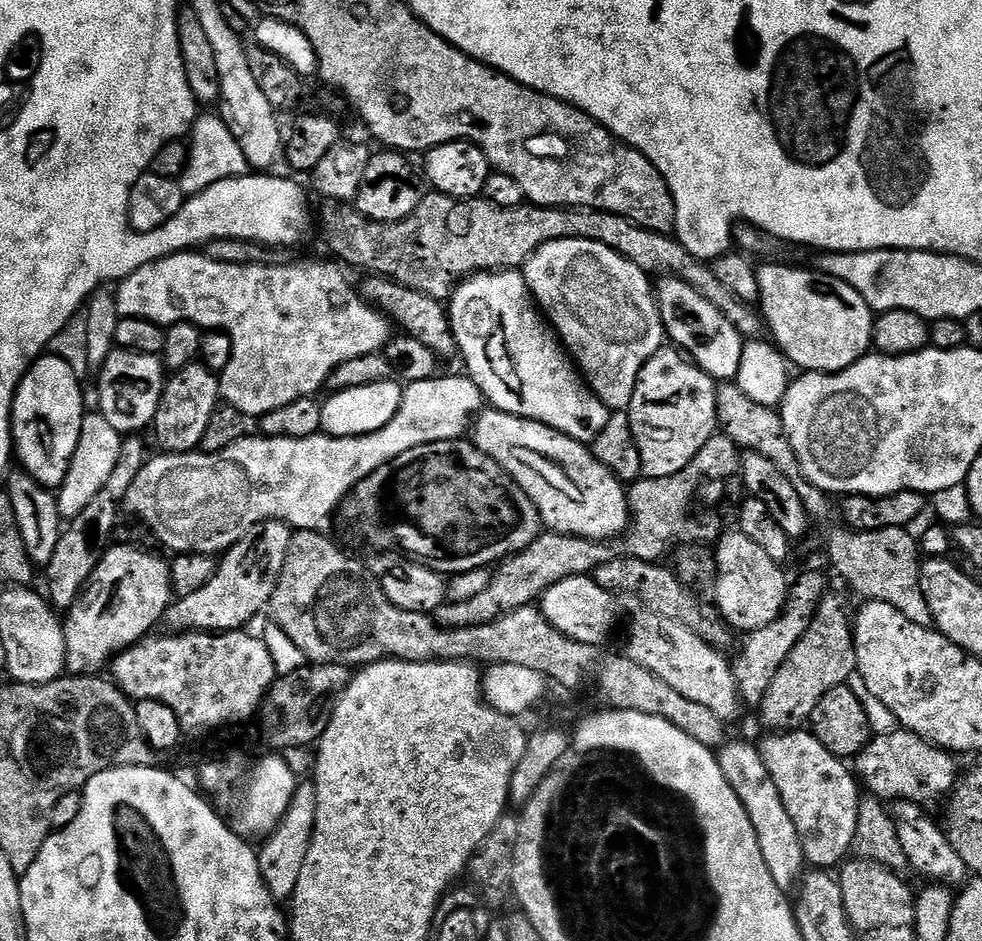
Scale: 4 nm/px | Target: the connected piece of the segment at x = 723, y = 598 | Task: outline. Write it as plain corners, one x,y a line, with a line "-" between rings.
739,530
725,531
724,535
717,541
714,551
716,553
716,565
719,576
716,579
716,594
714,602
718,604
717,611
728,625
735,631
742,630
743,633
762,629
770,622
780,616
781,610
788,600
788,589
790,587
789,577
786,578
783,568
776,560
770,558
762,546
757,546
750,538
747,538

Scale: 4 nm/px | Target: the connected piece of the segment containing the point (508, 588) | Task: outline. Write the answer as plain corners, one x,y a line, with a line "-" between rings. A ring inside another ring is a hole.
551,530
541,531
540,536
526,550
509,556
492,572
492,581
474,598
445,602
434,614
436,623
443,628
482,626
494,622
519,608
535,605
548,588
566,578
587,576
614,557
613,545
598,540
583,540
581,536
567,536

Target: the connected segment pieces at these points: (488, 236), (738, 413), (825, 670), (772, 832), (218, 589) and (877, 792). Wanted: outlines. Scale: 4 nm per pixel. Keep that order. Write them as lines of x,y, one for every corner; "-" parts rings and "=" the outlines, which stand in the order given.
435,190
424,195
418,210
414,210
414,214
410,214
410,218
402,218
402,222
390,222
389,224
374,222
370,218
366,218
355,206
342,200
324,200
321,205
320,216
318,212
318,232
320,228
329,250
333,252
331,255
339,263
352,270
361,268
364,274
384,276
387,280
406,286
410,290
418,290
441,302
447,301
451,297
461,280
475,273
523,269
525,262
542,246
546,246
546,242
578,238
590,242
602,242
602,246
610,246
610,250
614,250
618,254
622,254
622,258
634,262
634,266
638,266
642,271
648,273
649,277
680,279
720,311
726,321
736,327
738,334
745,341
763,337
766,332
766,324
761,313
753,305
743,304
738,298
734,298
734,294
730,294
730,290
726,290
726,286
722,286
722,282
714,275
709,261
694,258
694,254
690,254
690,250
686,250
686,246
682,246
675,235
646,230
618,214
610,214
593,208
543,208
541,204
527,202
513,208
503,208
494,206
494,202
483,198
459,200
=
720,382
716,385
716,401
718,402
718,418
716,423
719,431
723,435
730,437
741,450
747,450
754,454
762,454
762,458
770,458
786,478
798,490
805,508
814,510
820,516
828,512
829,493
823,492
821,488
816,488
805,478
800,470
800,463
794,454
794,446
790,446
790,438
786,434
786,426
780,421
779,411
770,405
762,405
754,402
749,395
744,394
735,382
=
825,594
820,599
814,622
802,634
798,646
790,650
786,662
774,674
770,690
758,707
760,720
776,734
803,729
811,721
814,706
822,702
822,694
834,690
839,684
847,684
856,672
856,637
854,635
854,616
848,613
848,604
840,596
=
731,740
719,749
720,769
726,782
730,782
734,794
738,794
746,814
750,814
750,826
754,826
754,834
758,834
758,850
762,850
770,878
774,878
785,894
791,893
806,871
802,838
798,838
794,821
790,814
786,814
786,806
782,806
782,794
778,794
778,786
774,786
774,778
770,778
766,762
762,762
759,747
755,743
743,744
740,740
=
267,520
255,524
235,544
219,557
216,573
202,590
195,594
173,599
168,606
163,623
169,624
173,633
182,632
234,632
248,626
248,623
267,609
272,603
286,554
290,550
293,529
282,520
=
897,730
873,735
855,757
854,772
859,783
878,800
908,800
921,806
931,806
935,800
943,801
955,789
960,776
956,760
953,753
936,747
929,740
907,730

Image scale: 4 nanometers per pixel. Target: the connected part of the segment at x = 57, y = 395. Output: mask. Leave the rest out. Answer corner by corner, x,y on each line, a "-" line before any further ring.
51,354
41,355
20,379
12,398
12,446
19,467
34,478
43,488
58,490
66,482
66,474
72,465
74,450
78,450
78,438
82,434
82,422
86,415
84,392
80,389
81,377

